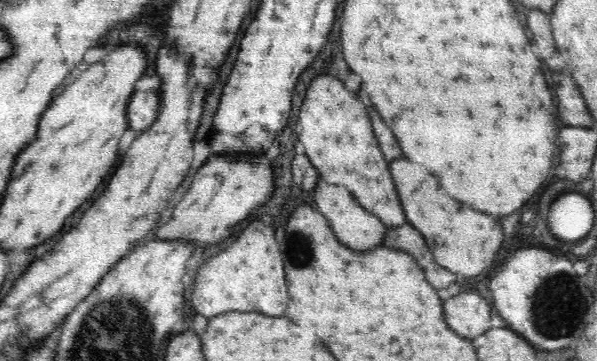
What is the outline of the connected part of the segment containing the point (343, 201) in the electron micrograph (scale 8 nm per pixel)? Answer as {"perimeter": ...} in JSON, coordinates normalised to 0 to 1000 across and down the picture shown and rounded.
{"perimeter":[[[536,490],[528,510],[524,543],[526,571],[543,598],[549,598],[549,615],[553,615],[556,637],[563,643],[570,670],[580,670],[580,681],[586,681],[593,693],[616,693],[616,687],[626,687],[637,670],[642,670],[645,637],[648,634],[645,620],[640,620],[626,593],[620,598],[620,587],[613,587],[613,579],[606,573],[580,518],[546,510],[539,490]]]}

